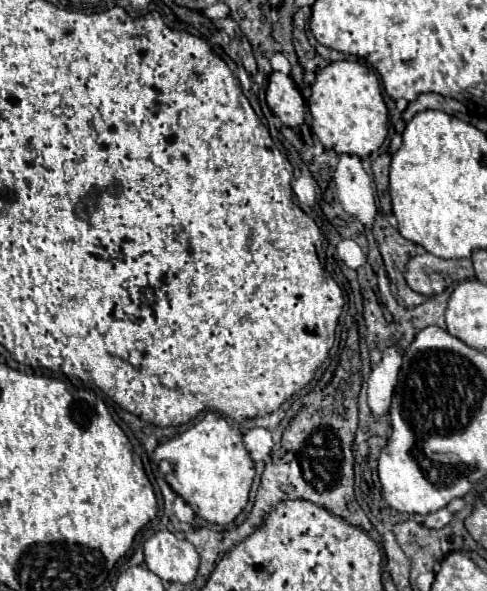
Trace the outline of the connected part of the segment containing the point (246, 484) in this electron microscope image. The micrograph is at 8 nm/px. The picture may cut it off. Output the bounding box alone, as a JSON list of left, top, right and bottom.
[154,411,254,525]

